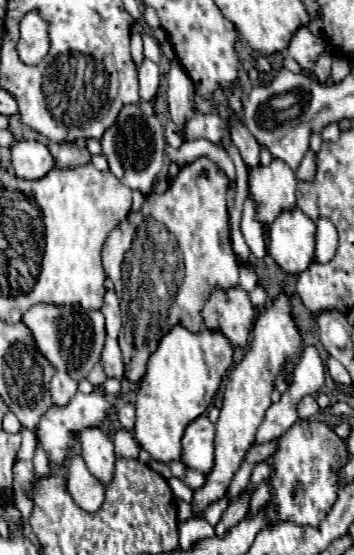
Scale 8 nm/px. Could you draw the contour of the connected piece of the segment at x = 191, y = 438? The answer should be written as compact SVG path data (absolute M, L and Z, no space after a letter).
M206 415L194 419L182 437L180 461L200 473L210 473L214 465L214 425Z

